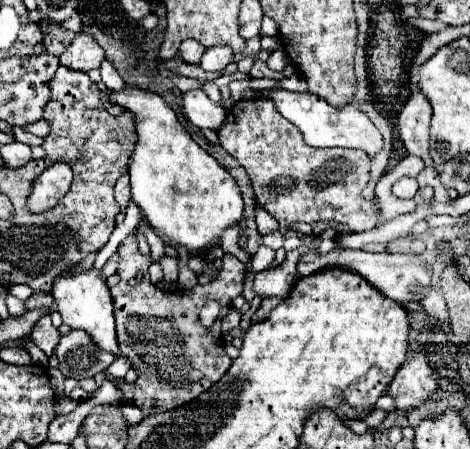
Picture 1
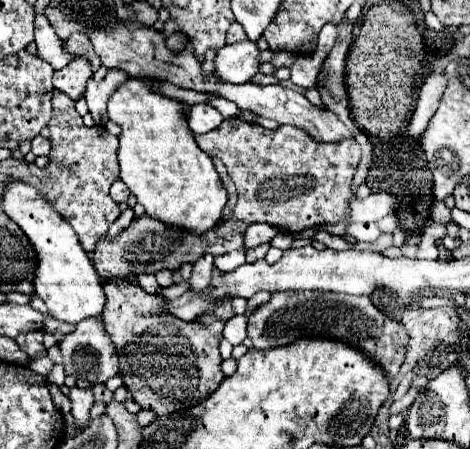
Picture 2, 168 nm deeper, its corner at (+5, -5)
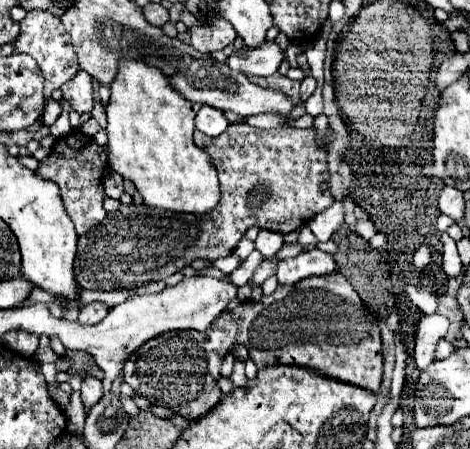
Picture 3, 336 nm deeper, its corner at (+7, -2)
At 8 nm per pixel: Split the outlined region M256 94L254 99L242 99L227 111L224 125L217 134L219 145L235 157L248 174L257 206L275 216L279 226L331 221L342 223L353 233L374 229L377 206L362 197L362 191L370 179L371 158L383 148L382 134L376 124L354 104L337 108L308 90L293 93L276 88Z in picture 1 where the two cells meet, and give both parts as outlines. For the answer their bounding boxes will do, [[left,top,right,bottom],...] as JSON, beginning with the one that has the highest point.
[[257,88,383,158],[217,95,377,233]]

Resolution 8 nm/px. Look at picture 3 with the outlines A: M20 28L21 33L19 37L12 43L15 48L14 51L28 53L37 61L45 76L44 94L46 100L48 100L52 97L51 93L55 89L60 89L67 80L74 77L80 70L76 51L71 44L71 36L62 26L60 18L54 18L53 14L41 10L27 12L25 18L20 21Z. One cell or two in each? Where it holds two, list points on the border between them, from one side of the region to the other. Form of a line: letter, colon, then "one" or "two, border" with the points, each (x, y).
A: one

